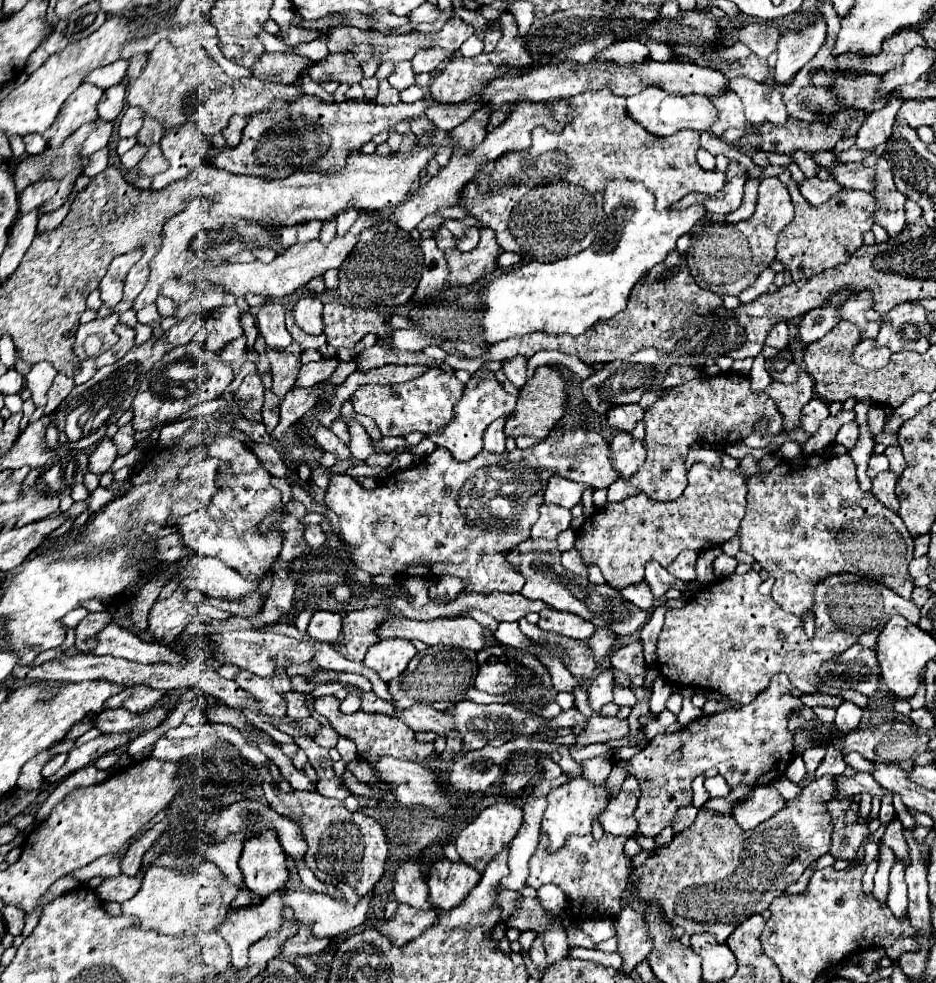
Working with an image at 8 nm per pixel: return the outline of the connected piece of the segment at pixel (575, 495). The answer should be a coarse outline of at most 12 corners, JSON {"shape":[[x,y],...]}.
{"shape":[[552,477],[542,505],[572,509],[588,485]]}

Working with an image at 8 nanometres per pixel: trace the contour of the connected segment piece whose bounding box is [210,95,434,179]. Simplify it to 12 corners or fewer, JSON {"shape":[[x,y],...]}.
{"shape":[[304,95],[250,117],[212,167],[282,179],[340,171],[412,105]]}

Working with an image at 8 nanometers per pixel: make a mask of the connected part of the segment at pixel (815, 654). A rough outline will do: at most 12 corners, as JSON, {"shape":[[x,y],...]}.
{"shape":[[754,569],[668,609],[670,685],[748,705],[786,673],[802,693],[892,615],[920,609],[874,579],[816,586],[818,635],[758,591]]}

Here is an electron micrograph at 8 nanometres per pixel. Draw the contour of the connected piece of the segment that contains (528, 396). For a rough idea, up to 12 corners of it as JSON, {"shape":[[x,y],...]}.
{"shape":[[538,367],[506,437],[544,439],[564,415],[564,379]]}

